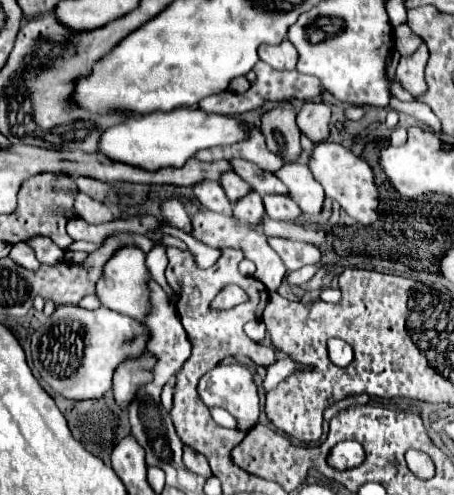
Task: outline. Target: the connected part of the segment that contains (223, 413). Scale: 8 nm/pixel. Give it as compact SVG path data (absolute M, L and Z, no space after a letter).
M213 406L211 410L211 416L213 420L219 425L223 426L223 428L236 429L237 422L235 422L235 418L225 410L225 408L219 408L219 406Z

